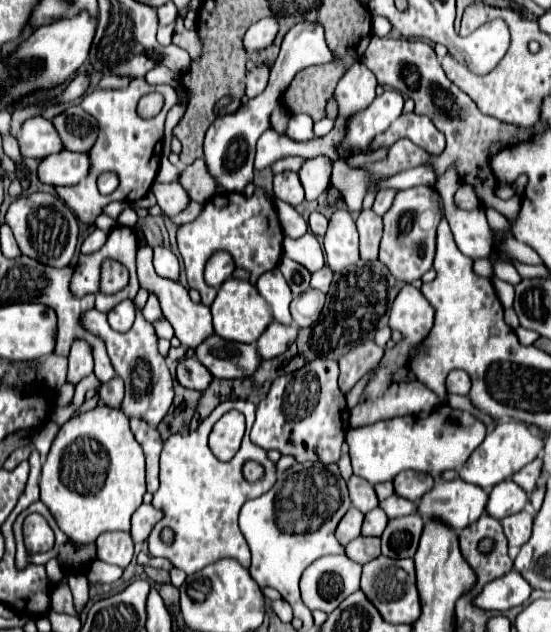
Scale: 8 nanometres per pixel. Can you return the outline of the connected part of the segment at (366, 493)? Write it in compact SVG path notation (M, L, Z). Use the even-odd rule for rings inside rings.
M351 476L347 480L347 488L349 488L349 498L351 498L351 504L361 510L363 514L367 514L369 510L373 510L377 506L377 496L375 496L375 490L369 482L365 482L363 478L359 476Z

